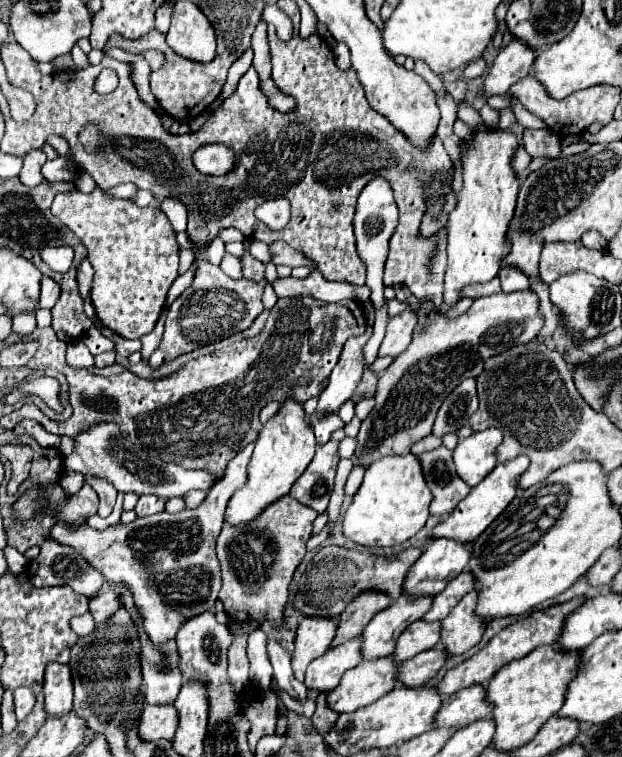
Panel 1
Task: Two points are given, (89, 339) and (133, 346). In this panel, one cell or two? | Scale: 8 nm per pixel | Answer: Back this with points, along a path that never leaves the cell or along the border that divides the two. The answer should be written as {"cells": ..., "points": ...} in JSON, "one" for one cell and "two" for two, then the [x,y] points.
{"cells":"two","points":[[94,326],[101,331],[104,337],[107,337],[108,339],[110,339],[110,341],[112,341],[112,343],[114,343],[114,350]]}

